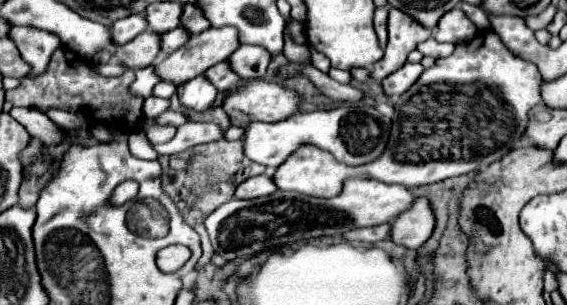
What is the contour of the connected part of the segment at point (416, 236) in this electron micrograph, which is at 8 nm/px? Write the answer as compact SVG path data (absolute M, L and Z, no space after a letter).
M416 198L414 204L398 214L390 222L390 240L408 250L420 248L434 230L434 216L428 204L428 198Z

